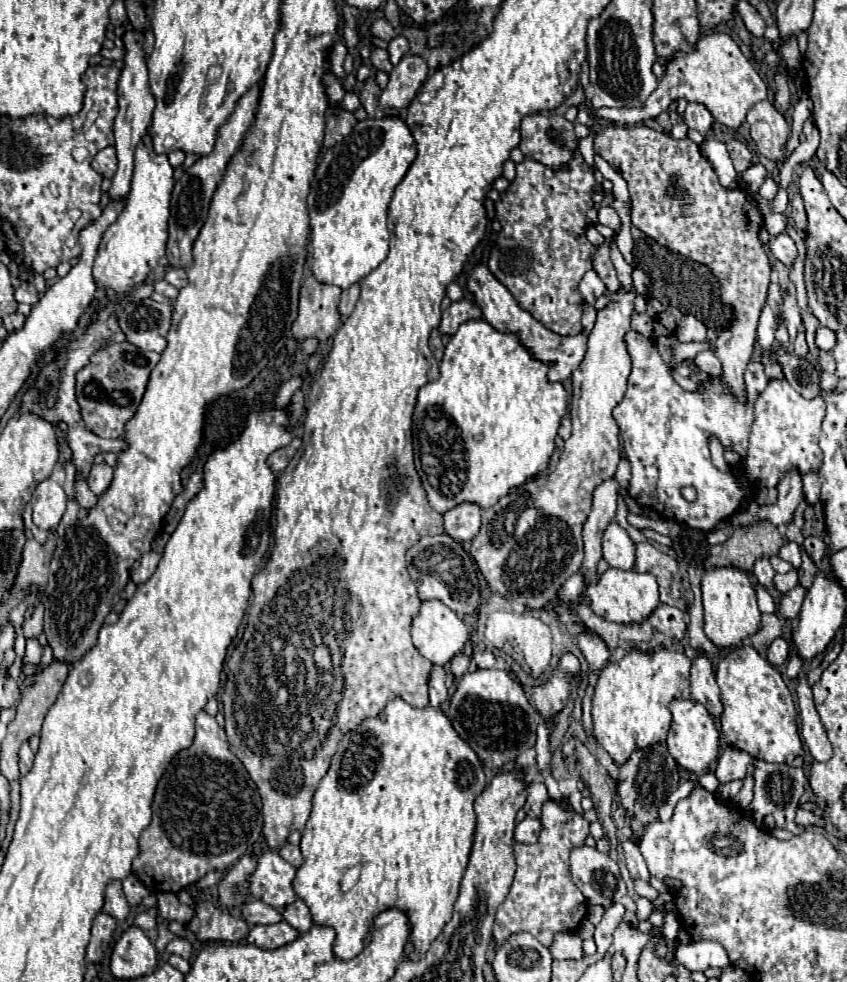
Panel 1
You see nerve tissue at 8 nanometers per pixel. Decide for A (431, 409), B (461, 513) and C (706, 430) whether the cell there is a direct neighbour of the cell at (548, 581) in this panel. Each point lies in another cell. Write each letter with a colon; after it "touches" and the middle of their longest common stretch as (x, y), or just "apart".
A: touches (512, 489)
B: touches (479, 526)
C: touches (624, 393)

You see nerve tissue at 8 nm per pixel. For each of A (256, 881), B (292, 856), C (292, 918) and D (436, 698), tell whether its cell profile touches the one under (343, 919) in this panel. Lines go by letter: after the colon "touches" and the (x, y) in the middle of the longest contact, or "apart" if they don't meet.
A: touches (292, 884)
B: touches (302, 856)
C: touches (308, 908)
D: touches (435, 706)

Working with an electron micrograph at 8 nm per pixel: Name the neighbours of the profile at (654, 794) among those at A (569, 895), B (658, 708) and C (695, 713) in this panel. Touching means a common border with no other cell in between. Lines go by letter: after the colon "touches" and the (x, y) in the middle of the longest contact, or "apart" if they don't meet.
A: apart
B: touches (641, 748)
C: touches (672, 756)

